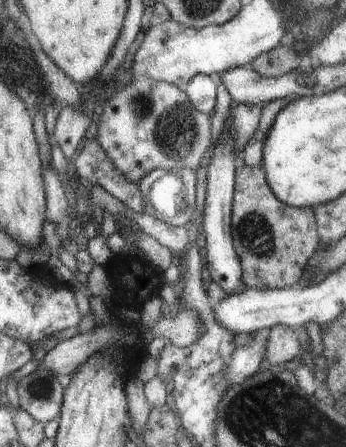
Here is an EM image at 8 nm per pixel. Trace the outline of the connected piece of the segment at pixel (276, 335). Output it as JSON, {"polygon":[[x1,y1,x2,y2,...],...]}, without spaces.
{"polygon":[[275,324,269,328,263,356,271,365,285,363,300,355,296,333,289,326]]}

